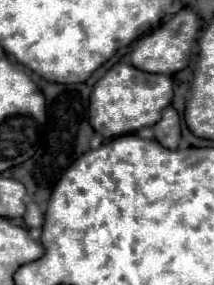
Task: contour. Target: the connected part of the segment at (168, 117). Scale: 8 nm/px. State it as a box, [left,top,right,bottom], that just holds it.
[153,106,181,148]

